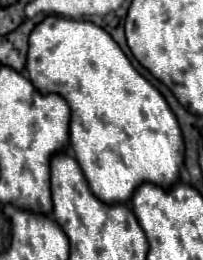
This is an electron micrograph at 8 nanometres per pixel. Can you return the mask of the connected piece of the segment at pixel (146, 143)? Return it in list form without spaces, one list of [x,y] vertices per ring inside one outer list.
[[[46,17],[30,35],[26,69],[32,85],[40,93],[56,93],[68,101],[72,109],[70,145],[92,193],[100,201],[108,205],[124,205],[132,199],[138,185],[144,185],[146,181],[168,189],[180,179],[180,167],[184,163],[184,139],[172,109],[160,91],[132,67],[118,43],[102,27],[90,21]]]

